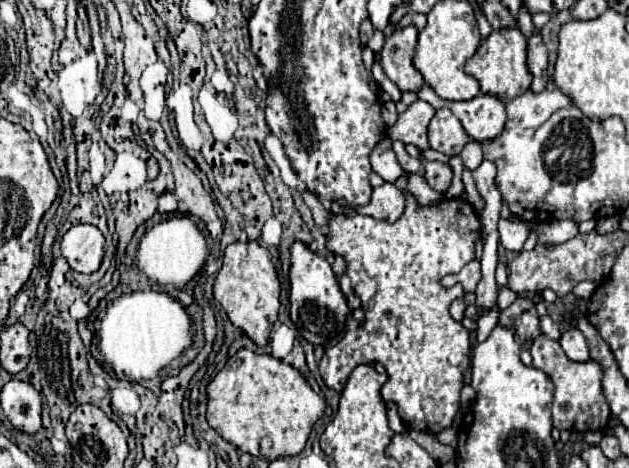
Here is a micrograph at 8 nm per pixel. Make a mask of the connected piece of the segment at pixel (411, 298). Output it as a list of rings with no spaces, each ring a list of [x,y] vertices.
[[[405,192],[405,212],[403,212],[403,216],[401,216],[395,224],[387,224],[387,222],[375,220],[375,218],[371,218],[371,216],[361,216],[361,214],[355,214],[355,216],[329,214],[329,224],[327,224],[327,228],[329,228],[329,232],[327,232],[327,250],[333,252],[333,254],[337,254],[337,256],[343,256],[343,258],[347,260],[347,276],[349,276],[349,280],[351,280],[351,288],[353,288],[355,296],[359,296],[359,300],[361,300],[361,308],[363,308],[363,312],[365,312],[365,324],[363,324],[363,328],[359,328],[358,322],[353,318],[347,321],[346,328],[349,334],[345,334],[345,336],[337,342],[337,346],[329,348],[329,350],[325,352],[325,356],[321,358],[319,372],[321,372],[323,382],[325,382],[331,390],[341,392],[341,390],[345,388],[345,384],[347,384],[347,378],[349,378],[351,370],[357,368],[359,362],[379,362],[379,364],[387,370],[387,384],[383,384],[383,400],[387,400],[387,402],[391,400],[391,402],[397,404],[399,416],[401,416],[403,424],[405,424],[409,430],[425,430],[425,432],[437,434],[439,430],[451,426],[451,424],[453,424],[453,418],[455,418],[455,414],[459,412],[459,406],[461,406],[461,402],[459,402],[459,392],[461,392],[461,388],[463,388],[463,374],[465,374],[465,370],[469,368],[469,362],[471,362],[471,360],[469,360],[469,332],[449,316],[449,306],[451,306],[451,302],[457,300],[459,296],[463,296],[465,290],[463,290],[463,286],[461,286],[459,282],[457,282],[455,286],[451,286],[451,288],[445,288],[445,286],[441,284],[441,278],[447,276],[447,274],[457,274],[467,262],[471,262],[471,260],[475,258],[475,244],[477,244],[479,240],[485,240],[483,224],[481,224],[481,218],[477,216],[475,208],[473,208],[465,198],[445,198],[445,200],[441,200],[441,202],[431,204],[431,206],[423,206],[423,204],[417,202],[417,198],[415,198],[413,194]]]

